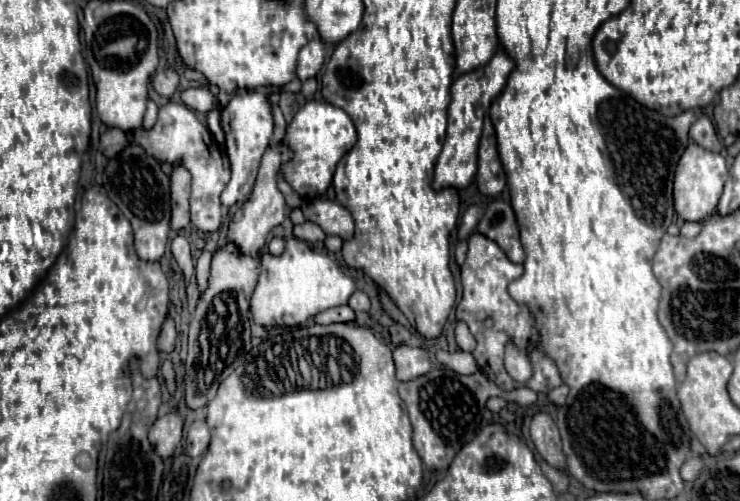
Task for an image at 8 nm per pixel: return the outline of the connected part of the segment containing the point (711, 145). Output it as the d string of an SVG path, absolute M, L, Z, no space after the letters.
M700 116L692 126L690 126L690 138L700 144L702 148L708 148L710 152L720 152L720 140L716 136L716 130L710 122L708 116Z

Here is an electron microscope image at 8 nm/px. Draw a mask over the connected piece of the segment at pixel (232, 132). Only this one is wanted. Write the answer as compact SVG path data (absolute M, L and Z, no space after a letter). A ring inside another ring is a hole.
M258 90L236 94L228 102L228 106L222 108L222 130L226 134L226 154L232 160L232 182L228 182L228 186L222 192L222 204L234 206L250 196L258 176L260 160L268 150L274 132L274 120L272 120L268 96Z

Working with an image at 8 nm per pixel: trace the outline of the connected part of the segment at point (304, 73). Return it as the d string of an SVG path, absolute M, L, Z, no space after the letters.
M320 36L312 38L302 50L300 50L300 56L298 56L298 78L300 80L306 80L310 76L316 76L318 70L322 68L324 64L324 54L326 54L326 44L322 42Z

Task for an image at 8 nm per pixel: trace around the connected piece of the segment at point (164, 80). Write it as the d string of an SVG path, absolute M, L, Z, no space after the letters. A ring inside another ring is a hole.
M168 70L168 76L166 72L156 72L152 76L152 88L160 94L160 96L172 96L176 92L176 86L178 86L178 74Z

